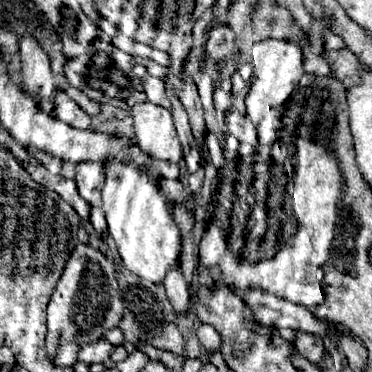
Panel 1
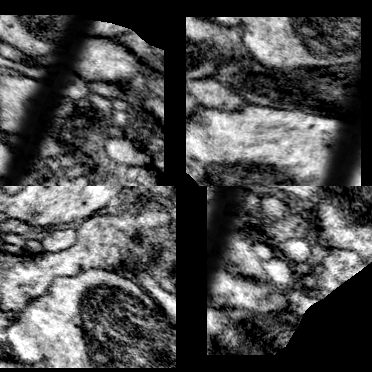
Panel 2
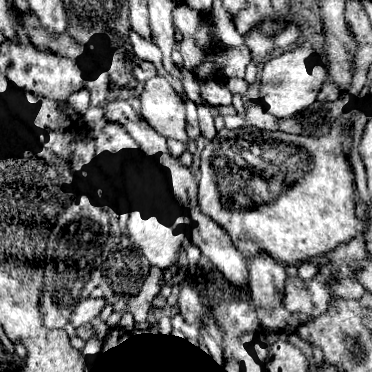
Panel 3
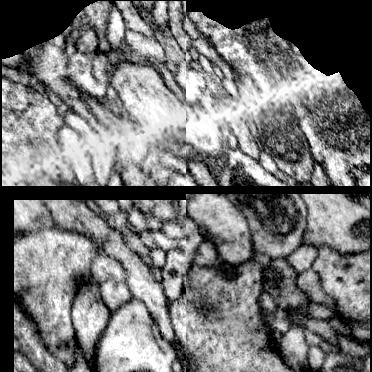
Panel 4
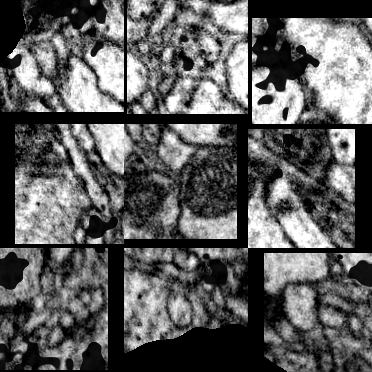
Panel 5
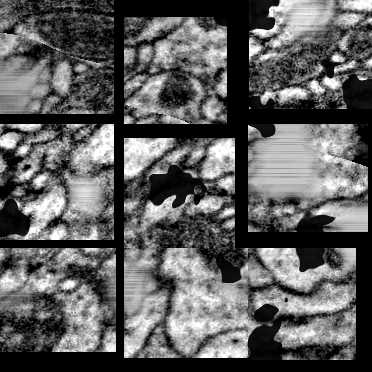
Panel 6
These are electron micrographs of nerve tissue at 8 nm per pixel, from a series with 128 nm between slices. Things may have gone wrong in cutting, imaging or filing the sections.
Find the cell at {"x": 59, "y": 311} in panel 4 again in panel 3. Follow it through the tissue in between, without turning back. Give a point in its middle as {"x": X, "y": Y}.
{"x": 271, "y": 187}

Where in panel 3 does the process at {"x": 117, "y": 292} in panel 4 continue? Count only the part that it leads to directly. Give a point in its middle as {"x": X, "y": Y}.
{"x": 329, "y": 94}

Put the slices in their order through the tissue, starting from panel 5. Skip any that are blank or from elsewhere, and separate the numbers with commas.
5, 2, 1, 3, 6, 4

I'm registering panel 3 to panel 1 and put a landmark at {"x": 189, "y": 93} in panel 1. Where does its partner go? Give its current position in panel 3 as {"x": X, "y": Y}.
{"x": 191, "y": 66}

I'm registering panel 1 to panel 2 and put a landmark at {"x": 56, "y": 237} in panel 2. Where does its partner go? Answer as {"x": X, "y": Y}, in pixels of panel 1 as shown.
{"x": 200, "y": 338}

